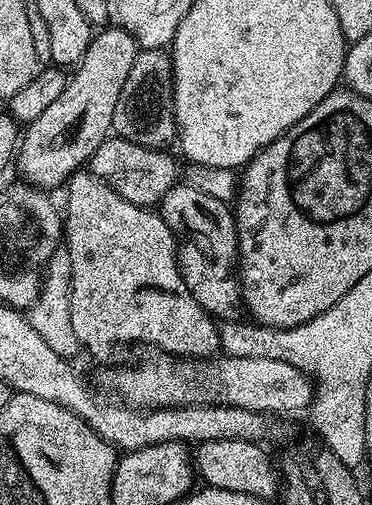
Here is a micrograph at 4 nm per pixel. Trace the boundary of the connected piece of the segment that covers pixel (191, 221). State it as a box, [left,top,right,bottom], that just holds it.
[160,185,243,321]

